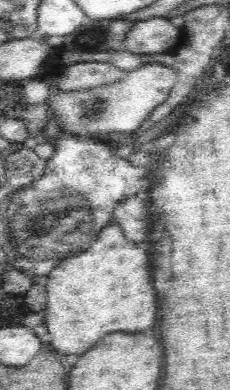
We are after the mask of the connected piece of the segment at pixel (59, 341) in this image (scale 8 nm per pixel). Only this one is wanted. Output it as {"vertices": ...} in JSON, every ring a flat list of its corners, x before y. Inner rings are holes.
{"vertices":[[110,224,102,228,94,244,86,252,82,252,76,258,62,260,56,268,47,274,45,284,46,294,46,326,52,340,48,343,49,348,54,348,60,354,84,354,90,350,102,336,110,332,142,332,156,324,156,292,150,276,150,258,148,252,138,248,132,242,126,242,122,236,122,230,118,224]]}

